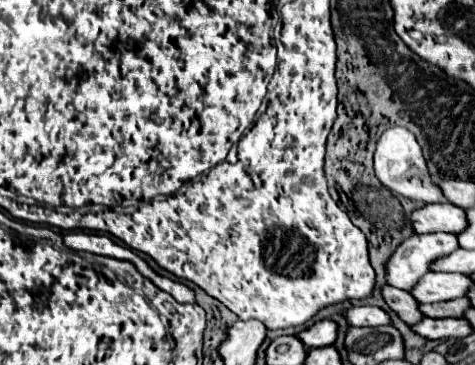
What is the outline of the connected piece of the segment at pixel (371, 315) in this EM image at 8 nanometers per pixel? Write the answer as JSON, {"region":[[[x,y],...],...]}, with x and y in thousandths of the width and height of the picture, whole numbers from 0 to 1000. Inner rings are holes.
{"region":[[[741,838],[720,855],[737,893],[804,893],[821,888],[821,871],[808,849],[792,838]]]}

